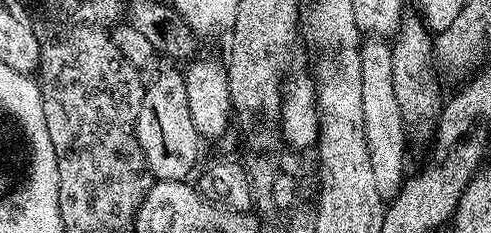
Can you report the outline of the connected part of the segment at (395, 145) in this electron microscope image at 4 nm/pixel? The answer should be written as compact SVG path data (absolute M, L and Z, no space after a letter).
M373 36L363 41L360 47L360 76L360 92L364 100L364 136L372 164L372 180L376 180L376 192L380 192L382 199L391 200L400 192L407 173L405 154L408 135L402 124L400 104L396 104L396 92L392 92L392 52L389 41Z

